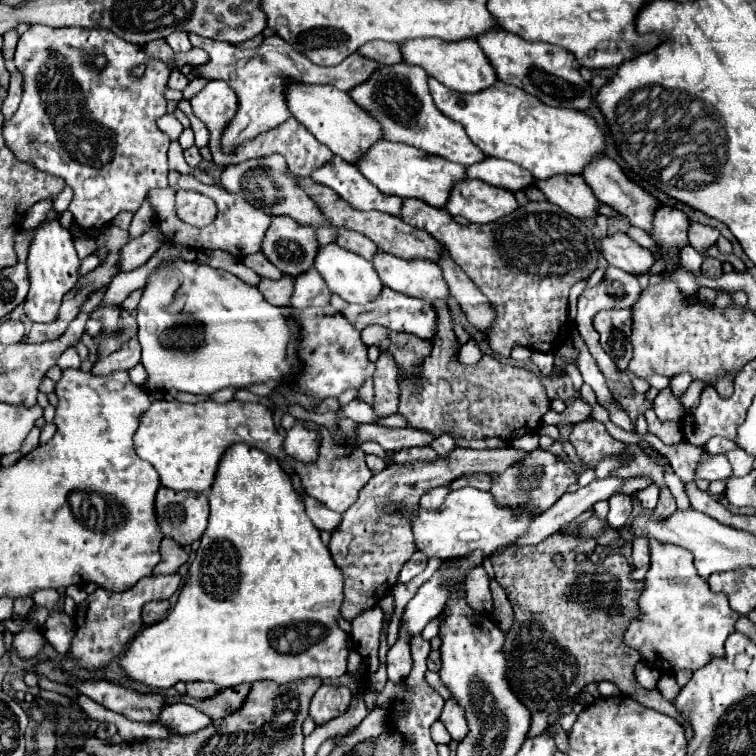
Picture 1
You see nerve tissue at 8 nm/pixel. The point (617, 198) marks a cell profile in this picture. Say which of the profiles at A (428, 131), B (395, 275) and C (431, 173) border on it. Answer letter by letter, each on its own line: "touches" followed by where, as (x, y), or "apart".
A: apart
B: apart
C: apart

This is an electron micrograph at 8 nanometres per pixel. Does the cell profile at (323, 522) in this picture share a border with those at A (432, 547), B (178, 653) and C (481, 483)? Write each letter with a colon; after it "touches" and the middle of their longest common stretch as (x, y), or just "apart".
A: apart
B: touches (307, 514)
C: apart

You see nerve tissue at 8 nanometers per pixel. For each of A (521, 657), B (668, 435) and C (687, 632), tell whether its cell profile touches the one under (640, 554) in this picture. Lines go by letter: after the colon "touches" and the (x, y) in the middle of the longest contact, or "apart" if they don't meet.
A: touches (632, 573)
B: apart
C: touches (650, 558)

